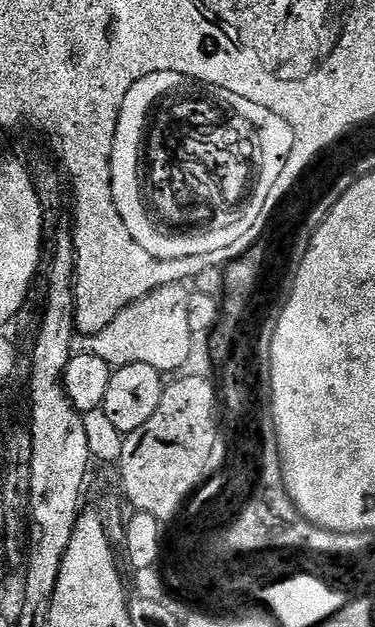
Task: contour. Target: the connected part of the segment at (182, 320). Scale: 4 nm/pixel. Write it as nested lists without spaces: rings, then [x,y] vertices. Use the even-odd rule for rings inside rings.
[[[184,283],[160,286],[121,310],[113,322],[97,335],[77,334],[70,347],[72,355],[91,353],[112,369],[139,364],[153,366],[164,374],[182,369],[189,354],[195,350],[195,337],[189,330],[191,292],[185,287]]]

